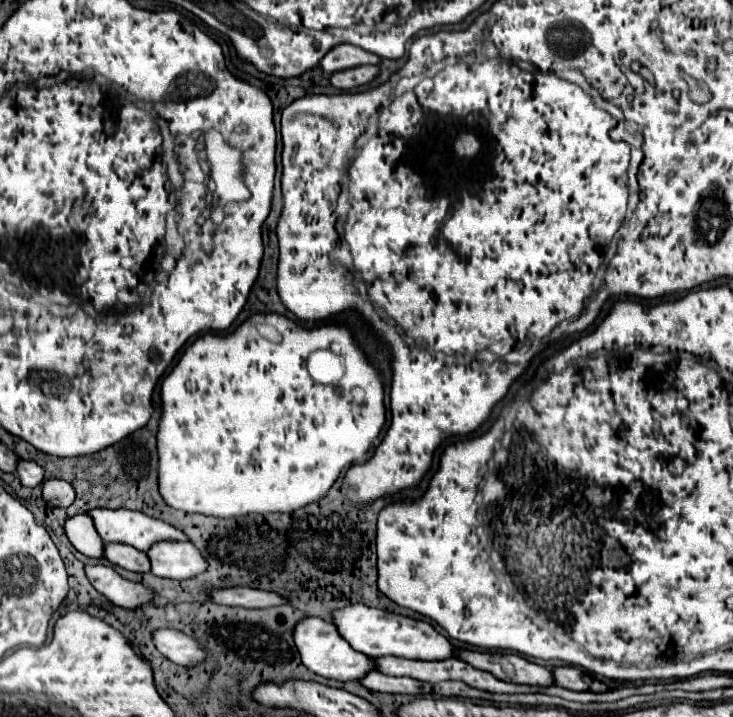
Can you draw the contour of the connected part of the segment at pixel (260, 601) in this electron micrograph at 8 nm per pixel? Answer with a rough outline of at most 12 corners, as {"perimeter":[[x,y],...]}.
{"perimeter":[[245,586],[207,592],[215,604],[269,608],[287,604],[273,592]]}

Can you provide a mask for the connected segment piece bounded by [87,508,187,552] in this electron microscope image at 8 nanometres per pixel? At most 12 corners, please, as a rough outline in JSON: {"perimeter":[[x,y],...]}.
{"perimeter":[[125,508],[87,514],[105,542],[141,552],[161,540],[187,540],[181,530]]}

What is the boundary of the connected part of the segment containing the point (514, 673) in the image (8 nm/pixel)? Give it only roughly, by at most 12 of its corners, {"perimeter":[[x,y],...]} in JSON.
{"perimeter":[[455,648],[453,656],[517,684],[553,684],[517,654]]}

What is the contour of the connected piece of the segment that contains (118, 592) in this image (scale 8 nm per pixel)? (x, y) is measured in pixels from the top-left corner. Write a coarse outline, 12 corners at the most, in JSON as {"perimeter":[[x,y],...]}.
{"perimeter":[[111,566],[85,574],[117,606],[149,604],[153,592],[121,578]]}

